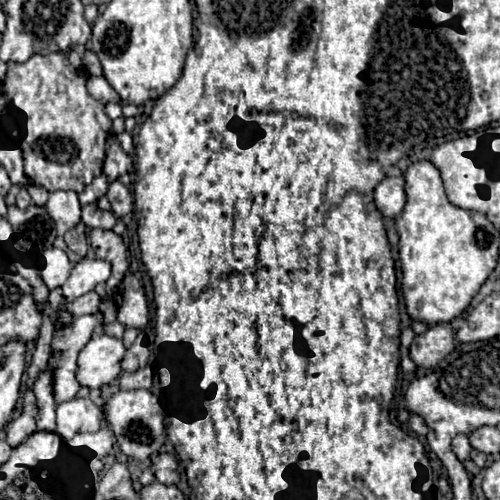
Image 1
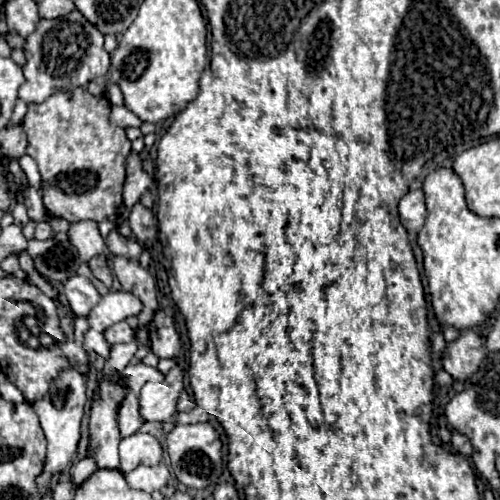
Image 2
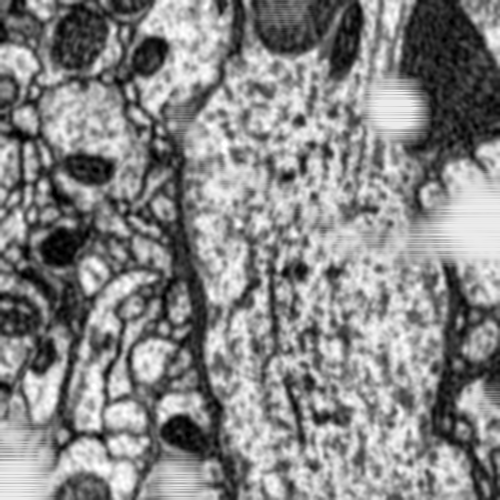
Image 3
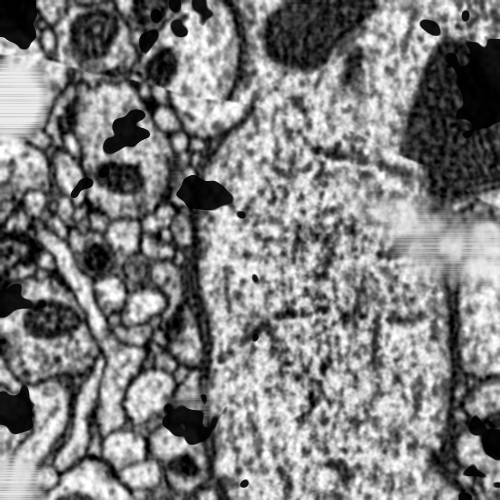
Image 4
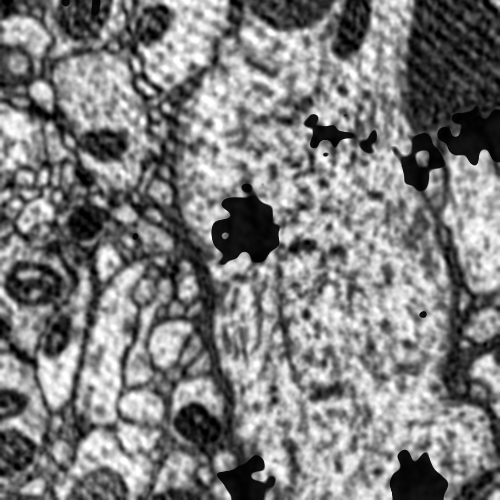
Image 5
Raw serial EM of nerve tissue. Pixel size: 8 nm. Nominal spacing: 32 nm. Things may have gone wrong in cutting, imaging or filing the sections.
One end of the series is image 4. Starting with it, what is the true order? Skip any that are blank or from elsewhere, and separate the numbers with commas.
4, 1, 2, 3, 5

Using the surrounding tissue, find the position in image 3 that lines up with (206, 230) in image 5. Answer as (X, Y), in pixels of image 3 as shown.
(208, 249)

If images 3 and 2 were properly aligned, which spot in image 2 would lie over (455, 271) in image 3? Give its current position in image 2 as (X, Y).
(430, 285)

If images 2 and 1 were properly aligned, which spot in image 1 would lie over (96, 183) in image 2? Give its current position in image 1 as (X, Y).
(78, 155)

